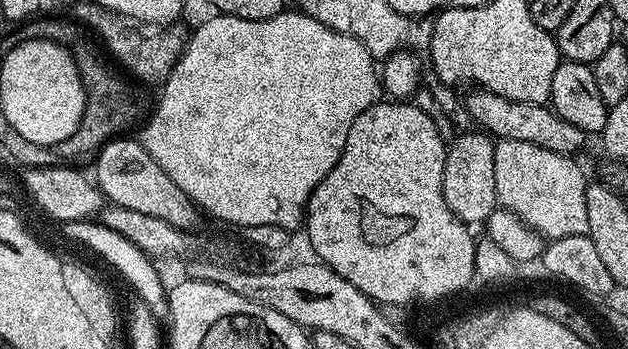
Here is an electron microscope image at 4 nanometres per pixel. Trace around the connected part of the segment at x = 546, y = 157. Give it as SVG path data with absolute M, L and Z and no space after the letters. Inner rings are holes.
M498 140L493 159L494 191L498 204L508 206L508 210L516 214L526 226L548 240L577 234L586 236L589 227L589 215L586 214L589 179L586 179L584 171L575 160L577 159L568 154L538 147L532 141Z

